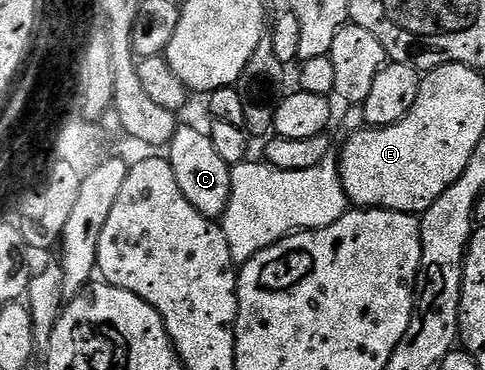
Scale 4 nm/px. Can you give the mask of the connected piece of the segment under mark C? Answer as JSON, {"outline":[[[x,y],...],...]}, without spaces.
{"outline":[[[186,124],[179,125],[173,140],[168,147],[168,161],[172,172],[176,176],[176,184],[180,184],[180,192],[200,212],[211,220],[221,219],[222,214],[228,208],[230,199],[230,171],[231,166],[224,164],[224,160],[216,153],[210,136]]]}

